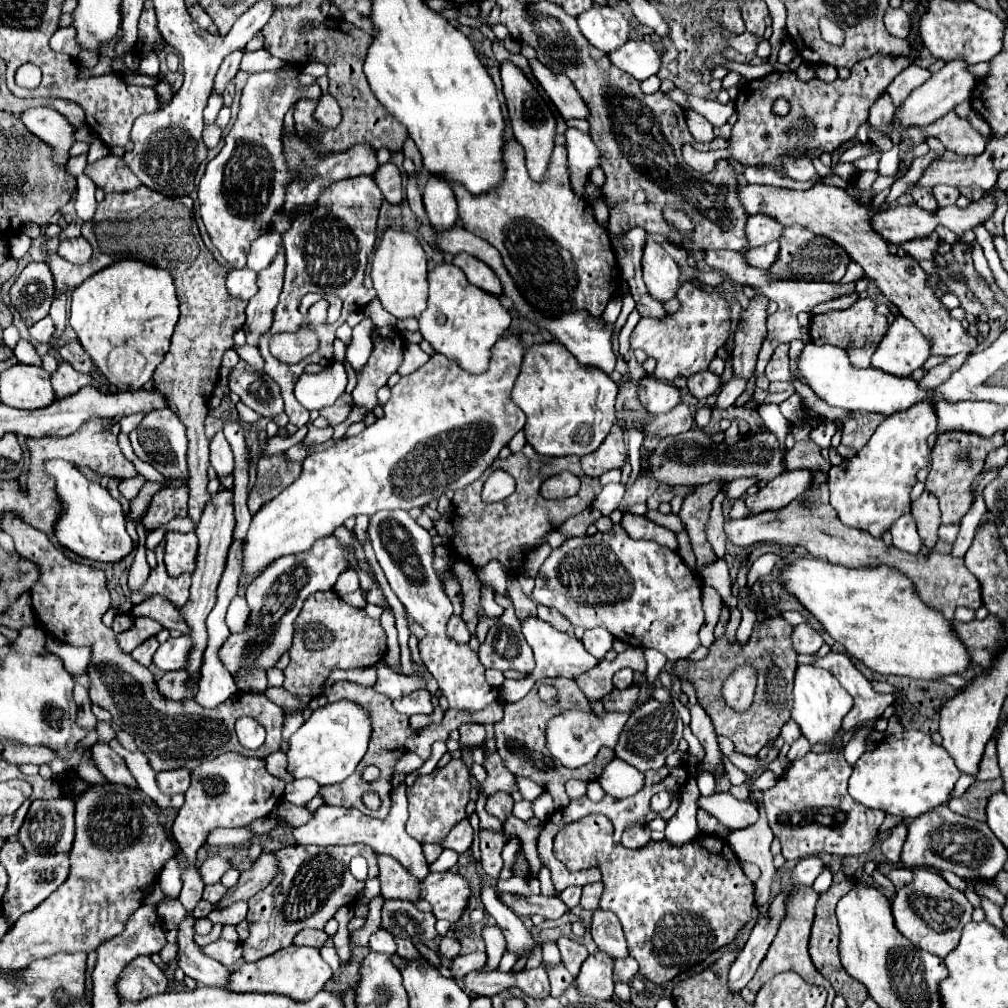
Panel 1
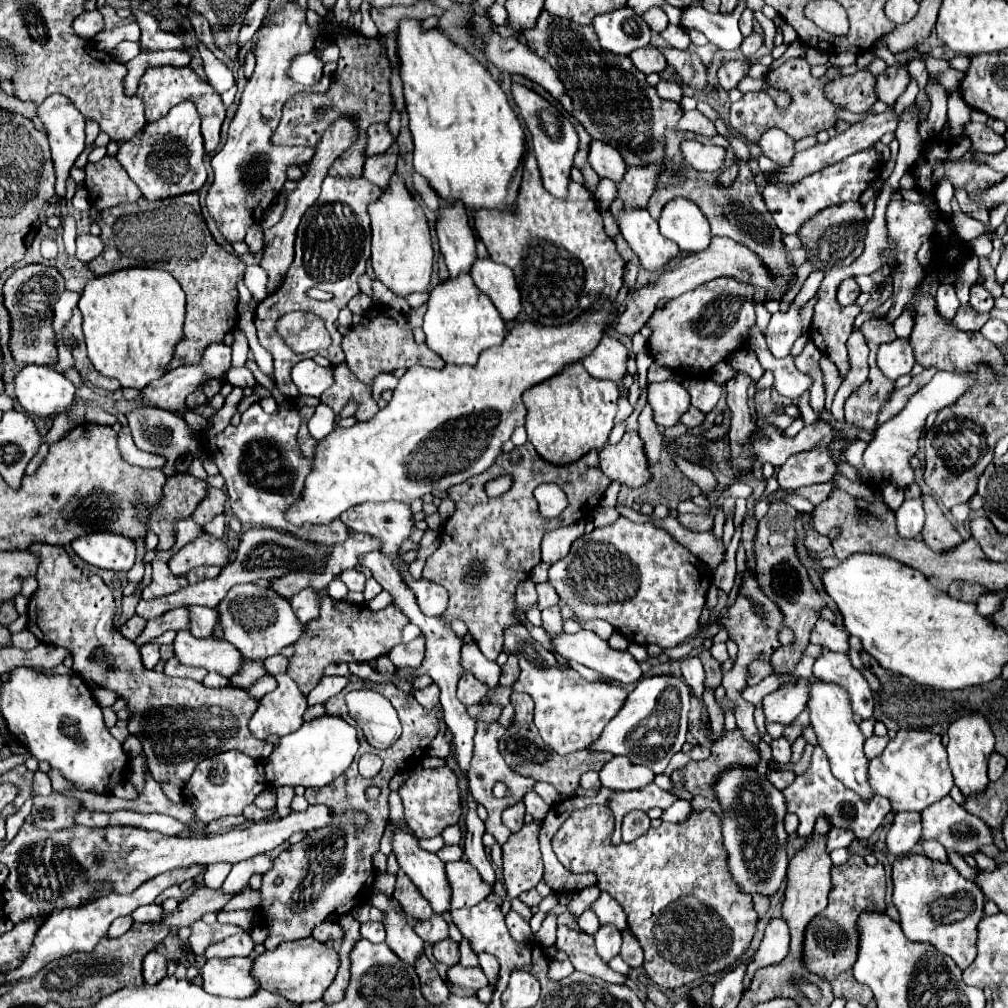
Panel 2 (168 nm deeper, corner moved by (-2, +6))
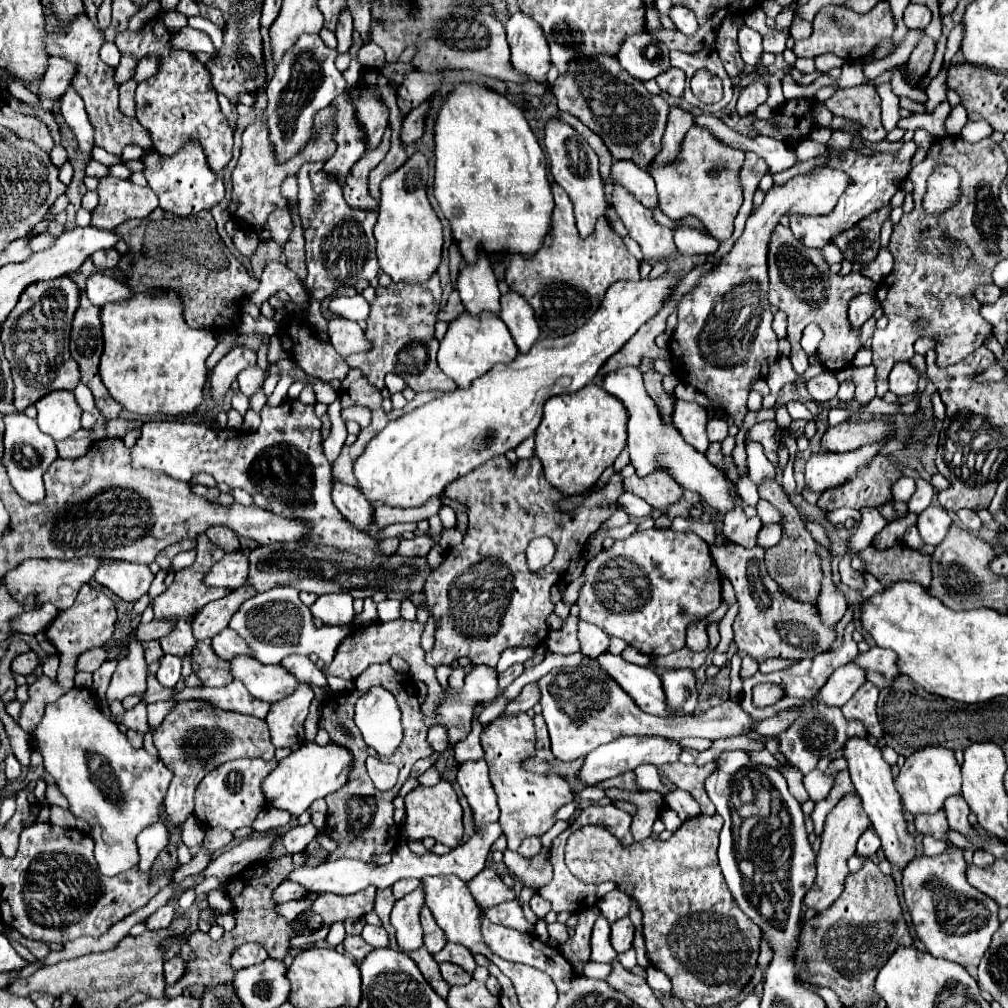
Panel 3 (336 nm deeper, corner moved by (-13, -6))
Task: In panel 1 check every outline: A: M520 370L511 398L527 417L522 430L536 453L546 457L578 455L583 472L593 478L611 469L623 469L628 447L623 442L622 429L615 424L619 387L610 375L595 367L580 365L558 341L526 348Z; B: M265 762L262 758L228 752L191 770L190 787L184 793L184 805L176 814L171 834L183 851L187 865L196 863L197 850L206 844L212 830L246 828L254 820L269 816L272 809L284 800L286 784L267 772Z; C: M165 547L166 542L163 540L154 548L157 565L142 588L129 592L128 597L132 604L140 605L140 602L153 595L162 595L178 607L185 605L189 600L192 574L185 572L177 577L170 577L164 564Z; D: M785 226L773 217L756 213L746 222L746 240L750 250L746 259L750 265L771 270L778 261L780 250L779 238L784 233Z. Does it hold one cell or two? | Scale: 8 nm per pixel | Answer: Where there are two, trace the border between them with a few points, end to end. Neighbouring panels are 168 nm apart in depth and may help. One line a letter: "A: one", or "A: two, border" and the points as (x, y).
A: two, border (614, 423), (593, 452), (580, 456)
B: one
C: one
D: two, border (778, 240), (775, 239), (750, 248)

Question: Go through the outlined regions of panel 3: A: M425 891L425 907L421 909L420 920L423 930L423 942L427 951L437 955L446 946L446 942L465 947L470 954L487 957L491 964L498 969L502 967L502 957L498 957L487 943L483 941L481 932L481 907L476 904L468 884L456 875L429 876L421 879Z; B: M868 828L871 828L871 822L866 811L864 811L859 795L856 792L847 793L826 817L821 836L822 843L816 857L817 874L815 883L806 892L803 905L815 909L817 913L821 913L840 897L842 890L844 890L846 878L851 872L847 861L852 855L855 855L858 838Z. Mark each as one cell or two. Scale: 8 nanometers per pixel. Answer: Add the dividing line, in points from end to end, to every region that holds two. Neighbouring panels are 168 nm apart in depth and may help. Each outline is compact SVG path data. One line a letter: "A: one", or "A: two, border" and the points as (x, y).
A: two, border (425, 906), (435, 923), (447, 941)
B: one

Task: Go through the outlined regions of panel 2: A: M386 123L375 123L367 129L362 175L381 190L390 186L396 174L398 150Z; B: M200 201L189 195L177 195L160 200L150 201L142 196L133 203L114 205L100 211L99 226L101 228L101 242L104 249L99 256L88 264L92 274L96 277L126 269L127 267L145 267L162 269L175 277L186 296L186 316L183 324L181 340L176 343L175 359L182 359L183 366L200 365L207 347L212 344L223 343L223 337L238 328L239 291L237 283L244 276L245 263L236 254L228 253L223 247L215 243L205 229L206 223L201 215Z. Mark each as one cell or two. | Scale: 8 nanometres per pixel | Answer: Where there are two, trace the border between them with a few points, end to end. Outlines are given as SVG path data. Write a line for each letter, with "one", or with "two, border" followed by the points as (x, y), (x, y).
A: two, border (393, 146), (381, 153), (373, 154), (366, 158)
B: one

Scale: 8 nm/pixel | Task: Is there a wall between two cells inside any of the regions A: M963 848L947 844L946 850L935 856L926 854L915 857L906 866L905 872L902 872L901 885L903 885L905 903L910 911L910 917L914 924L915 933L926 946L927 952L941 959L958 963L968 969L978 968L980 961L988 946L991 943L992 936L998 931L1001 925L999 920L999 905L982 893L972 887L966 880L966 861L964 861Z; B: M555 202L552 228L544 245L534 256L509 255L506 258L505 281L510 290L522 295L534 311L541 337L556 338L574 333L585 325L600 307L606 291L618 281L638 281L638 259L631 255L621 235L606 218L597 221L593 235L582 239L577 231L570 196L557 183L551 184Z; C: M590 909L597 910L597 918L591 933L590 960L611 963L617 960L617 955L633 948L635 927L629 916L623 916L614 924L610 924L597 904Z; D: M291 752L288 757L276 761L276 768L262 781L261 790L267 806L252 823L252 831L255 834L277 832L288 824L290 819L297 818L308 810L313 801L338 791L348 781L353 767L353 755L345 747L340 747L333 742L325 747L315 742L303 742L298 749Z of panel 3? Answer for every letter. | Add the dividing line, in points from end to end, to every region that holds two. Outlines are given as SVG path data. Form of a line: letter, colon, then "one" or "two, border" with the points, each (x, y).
A: one
B: one
C: two, border (611, 924), (610, 943), (619, 953)
D: two, border (267, 806), (270, 805), (285, 810), (292, 817)

